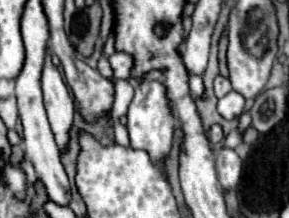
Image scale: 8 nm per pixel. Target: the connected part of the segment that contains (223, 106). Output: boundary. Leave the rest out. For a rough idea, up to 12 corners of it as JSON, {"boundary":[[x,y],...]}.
{"boundary":[[236,91],[218,99],[218,113],[236,119],[244,111],[244,97]]}

